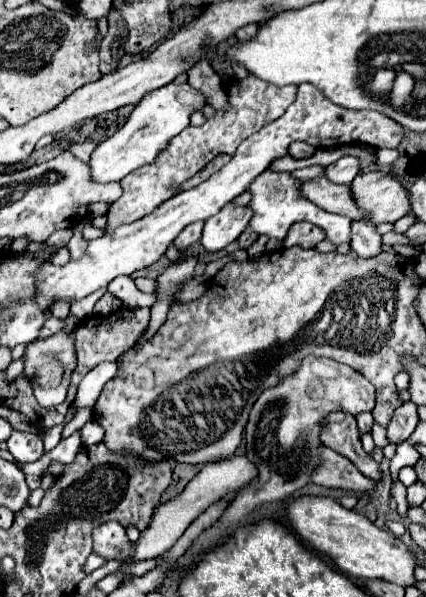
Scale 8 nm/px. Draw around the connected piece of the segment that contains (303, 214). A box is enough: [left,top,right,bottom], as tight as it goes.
[250,170,351,244]

